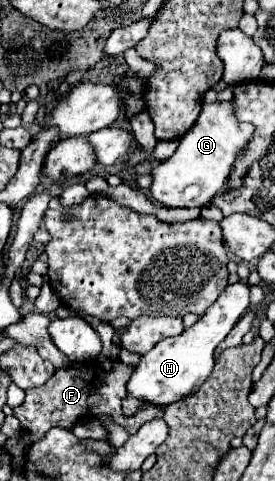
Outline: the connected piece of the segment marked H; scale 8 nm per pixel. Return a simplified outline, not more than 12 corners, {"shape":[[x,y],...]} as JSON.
{"shape":[[235,283],[181,335],[145,353],[125,415],[195,393],[213,351],[249,307]]}

